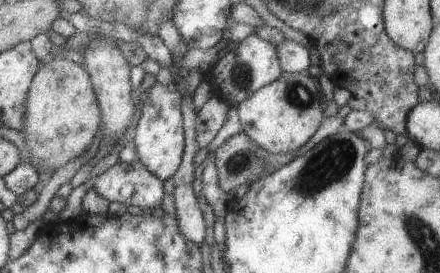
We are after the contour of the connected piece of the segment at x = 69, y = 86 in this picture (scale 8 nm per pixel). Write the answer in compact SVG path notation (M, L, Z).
M62 57L48 58L47 62L39 66L38 73L33 77L27 93L22 134L26 139L27 148L30 150L32 157L30 161L21 161L21 163L30 162L38 173L43 169L56 171L61 165L80 156L88 147L90 148L101 121L102 115L97 95L86 67Z

